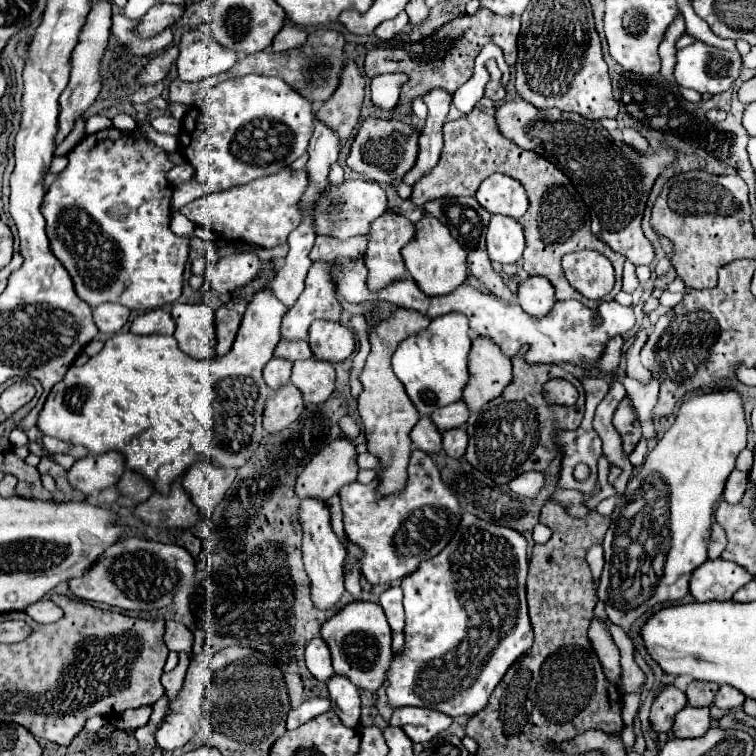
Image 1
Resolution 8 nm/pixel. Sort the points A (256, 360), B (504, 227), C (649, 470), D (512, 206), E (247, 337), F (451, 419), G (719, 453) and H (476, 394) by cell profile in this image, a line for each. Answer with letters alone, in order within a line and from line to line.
A E
B
C G
D
F
H

